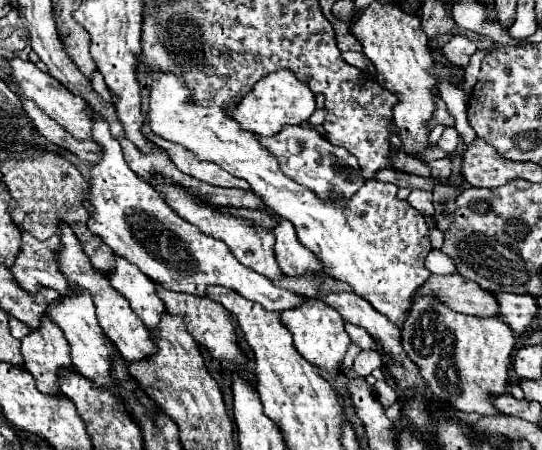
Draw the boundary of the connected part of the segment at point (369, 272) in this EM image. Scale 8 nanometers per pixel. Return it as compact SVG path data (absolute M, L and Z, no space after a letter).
M150 70L148 76L152 78L148 126L156 136L184 146L198 160L214 162L232 176L244 178L272 212L294 224L298 240L322 260L328 276L350 284L358 296L366 298L392 324L402 326L414 292L430 276L424 258L432 246L424 216L396 196L398 188L394 184L366 180L348 206L324 202L284 176L274 156L258 144L252 132L242 130L234 118L226 116L224 108L198 104L182 76L164 70Z

